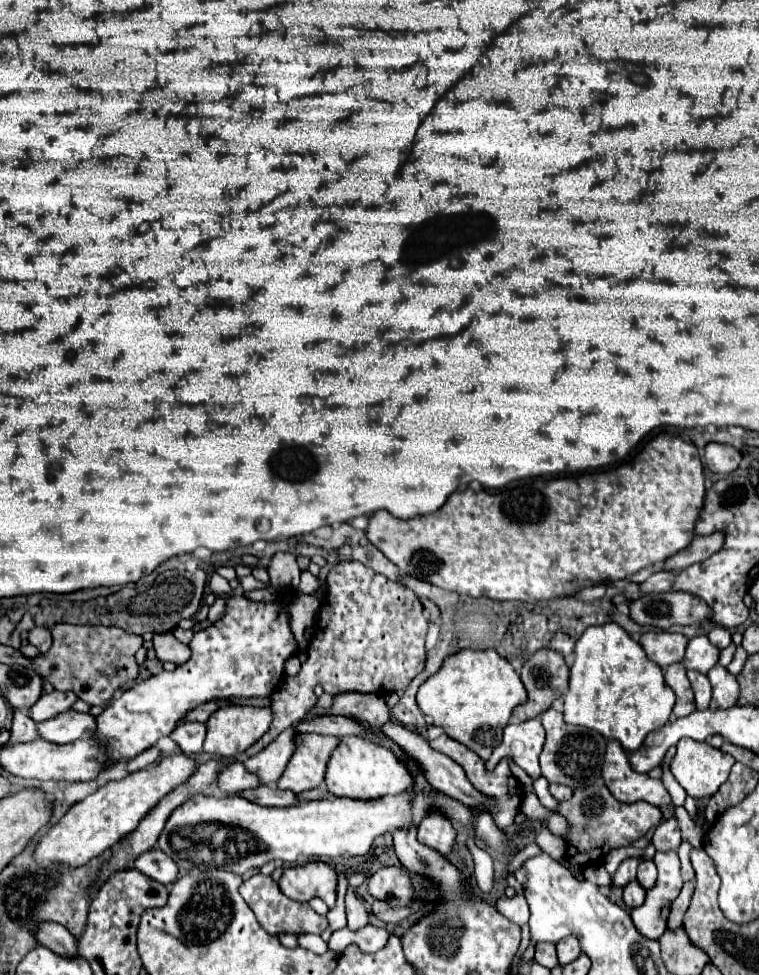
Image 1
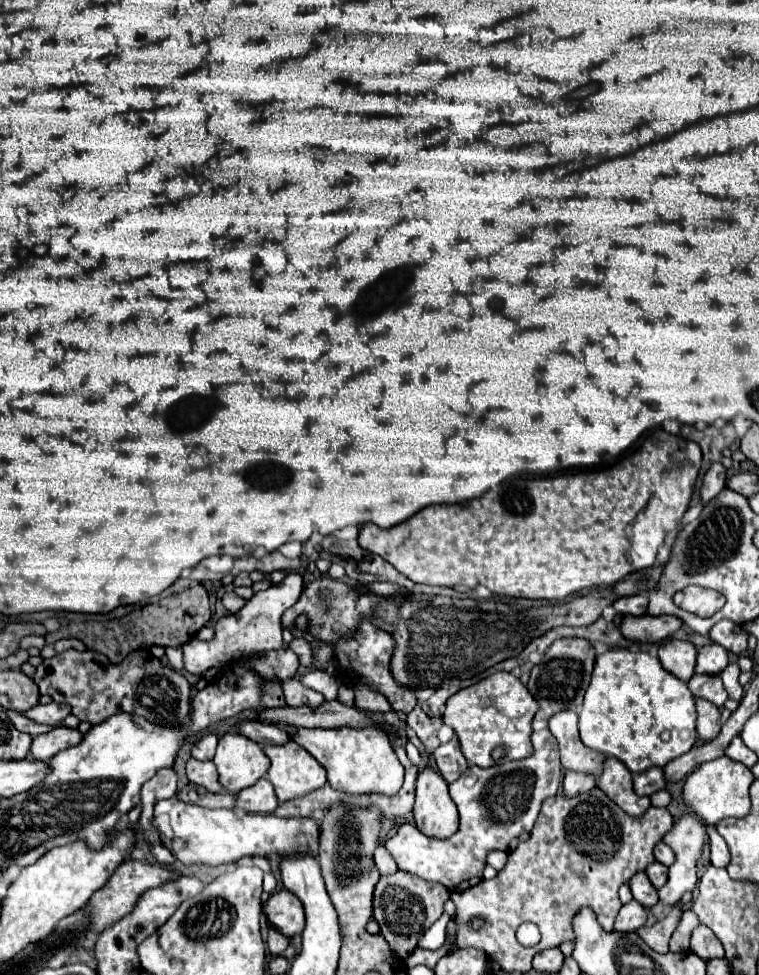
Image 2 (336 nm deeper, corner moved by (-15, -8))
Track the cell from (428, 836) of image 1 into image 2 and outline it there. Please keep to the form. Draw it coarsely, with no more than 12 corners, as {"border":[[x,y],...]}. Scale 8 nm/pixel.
{"border":[[417,774],[413,814],[431,838],[449,838],[459,814],[443,776]]}

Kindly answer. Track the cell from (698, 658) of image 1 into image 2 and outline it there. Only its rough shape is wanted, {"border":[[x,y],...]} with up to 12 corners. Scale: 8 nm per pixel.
{"border":[[719,644],[699,650],[695,672],[721,674],[729,664],[727,650]]}

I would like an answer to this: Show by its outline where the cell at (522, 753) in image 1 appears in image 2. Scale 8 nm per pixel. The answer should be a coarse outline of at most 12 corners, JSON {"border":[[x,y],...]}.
{"border":[[555,736],[533,756],[471,766],[453,784],[459,830],[401,824],[399,870],[451,892],[483,880],[491,850],[525,842],[561,786]]}

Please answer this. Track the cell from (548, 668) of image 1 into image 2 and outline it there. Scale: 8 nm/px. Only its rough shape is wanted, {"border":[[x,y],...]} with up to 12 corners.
{"border":[[561,638],[531,670],[535,718],[579,710],[595,648]]}

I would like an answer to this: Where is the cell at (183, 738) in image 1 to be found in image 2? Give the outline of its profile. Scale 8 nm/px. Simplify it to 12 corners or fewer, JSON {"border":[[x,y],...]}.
{"border":[[205,734],[195,742],[195,760],[213,760],[217,736]]}

